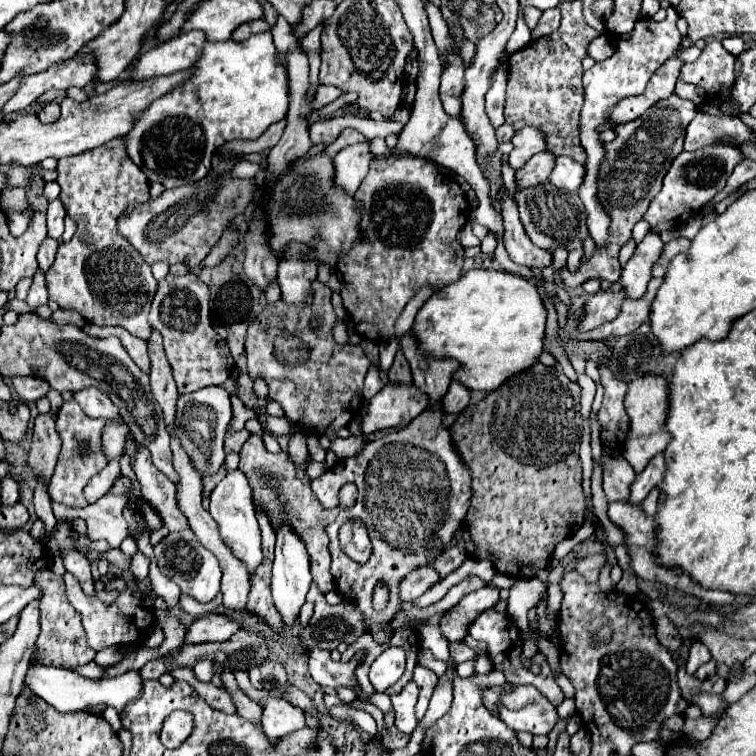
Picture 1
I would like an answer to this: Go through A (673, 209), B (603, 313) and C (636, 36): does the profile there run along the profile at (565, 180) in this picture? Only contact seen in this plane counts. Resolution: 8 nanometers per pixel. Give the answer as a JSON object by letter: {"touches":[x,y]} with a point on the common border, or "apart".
{"A":"apart","B":"apart","C":{"touches":[582,178]}}

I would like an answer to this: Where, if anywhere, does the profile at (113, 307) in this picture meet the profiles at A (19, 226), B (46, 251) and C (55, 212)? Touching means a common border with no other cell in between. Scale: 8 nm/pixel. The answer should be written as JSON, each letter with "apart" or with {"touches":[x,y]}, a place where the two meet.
{"A":"apart","B":{"touches":[53,260]},"C":{"touches":[64,205]}}

